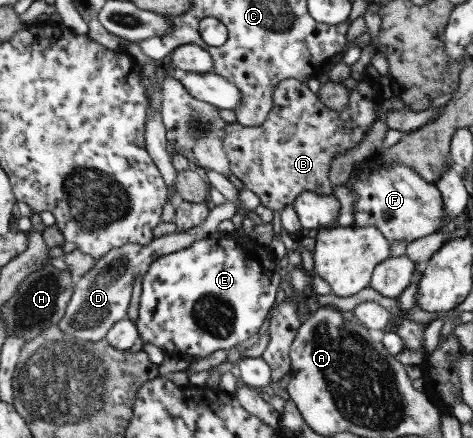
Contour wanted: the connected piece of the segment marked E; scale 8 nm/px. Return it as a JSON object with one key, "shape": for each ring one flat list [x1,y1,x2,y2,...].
{"shape":[[224,235,194,241,184,249,156,257,156,261,152,261,146,273,142,275,138,315,135,321,138,337,142,345,146,342,152,343,166,355,180,353,200,358,220,349,227,351,257,333,274,303,278,283,280,276,276,261,272,265,272,254,267,247,252,240,234,243,232,237]]}

